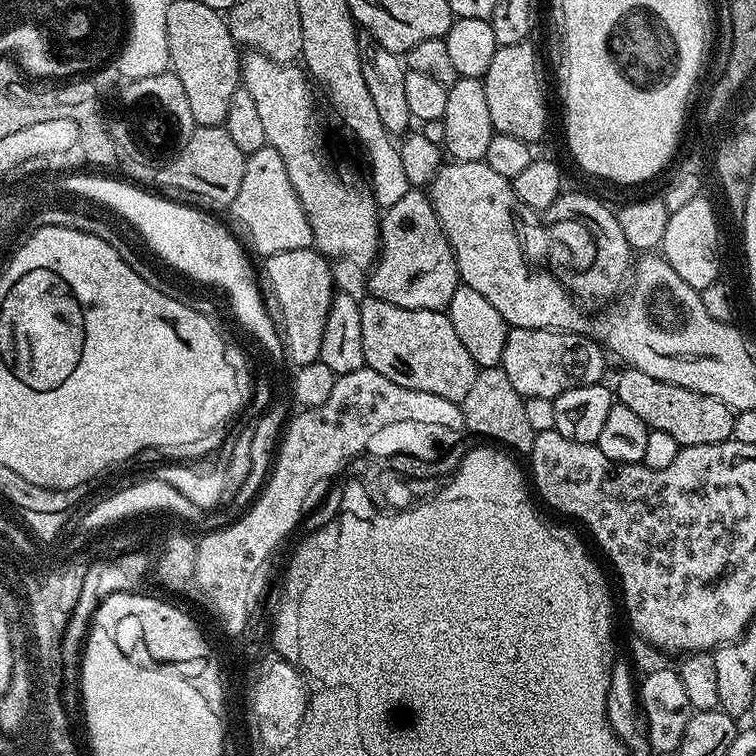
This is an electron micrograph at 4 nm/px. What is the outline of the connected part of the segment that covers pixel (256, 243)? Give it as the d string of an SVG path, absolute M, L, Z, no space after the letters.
M265 146L262 150L247 153L242 186L238 186L238 194L232 199L230 211L233 218L248 231L252 239L251 251L256 251L257 257L313 247L312 227L290 182L286 162L282 162L282 154L278 154L278 150Z

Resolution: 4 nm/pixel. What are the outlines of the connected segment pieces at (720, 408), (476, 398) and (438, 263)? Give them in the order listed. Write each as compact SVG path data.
M637 368L624 370L624 373L617 378L616 384L614 383L614 396L622 406L630 406L630 410L634 410L634 414L638 414L638 418L642 418L642 422L648 425L649 429L668 434L680 446L685 444L720 444L732 435L734 412L721 400L677 384L667 384L658 378L650 378L650 374L642 374L642 370Z
M503 367L479 369L466 398L462 401L465 429L471 435L473 432L476 436L485 436L488 439L485 441L495 442L513 453L531 453L534 433L530 421L526 418L524 402L525 397L520 396L514 386L510 386L510 378Z
M409 190L398 202L394 202L394 206L383 209L378 223L378 255L370 269L372 277L368 280L367 291L394 306L435 312L447 309L450 298L454 298L454 290L460 287L462 281L456 268L456 253L452 250L448 234L434 210L429 193L424 190Z

